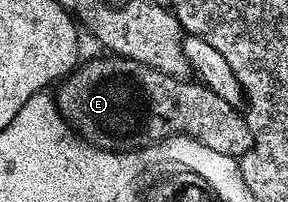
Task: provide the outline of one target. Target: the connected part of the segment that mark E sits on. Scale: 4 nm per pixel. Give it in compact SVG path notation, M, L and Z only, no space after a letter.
M101 54L95 60L79 63L78 67L57 85L56 99L62 116L70 127L77 130L82 139L100 148L116 152L128 152L142 148L142 136L150 138L184 135L191 136L196 142L224 154L241 158L249 150L254 139L246 125L246 117L237 107L214 94L201 82L190 78L169 76L152 66L144 66L135 60L113 54Z

